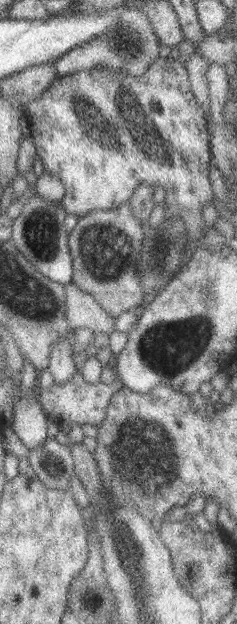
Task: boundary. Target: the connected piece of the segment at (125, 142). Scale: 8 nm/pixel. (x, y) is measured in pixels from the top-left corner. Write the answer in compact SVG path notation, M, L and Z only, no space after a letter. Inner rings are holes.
M161 55L143 72L125 83L118 73L110 69L88 69L74 74L57 77L36 98L27 100L24 113L27 128L36 146L37 156L42 160L45 171L59 178L64 194L59 206L67 215L82 216L91 210L110 210L125 203L141 184L162 187L165 192L163 215L179 218L186 227L186 238L190 249L202 239L205 225L201 218L201 207L211 203L208 165L210 147L205 128L204 113L195 101L187 81L186 71L179 60L167 62Z

